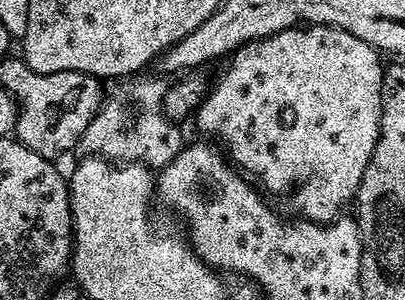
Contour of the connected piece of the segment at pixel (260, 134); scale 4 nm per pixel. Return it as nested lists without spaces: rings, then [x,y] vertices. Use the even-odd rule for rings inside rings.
[[[281,31],[239,47],[229,56],[226,71],[220,72],[218,80],[207,90],[196,120],[206,134],[203,136],[214,141],[222,139],[229,162],[239,172],[266,186],[267,196],[275,195],[280,202],[294,207],[295,216],[311,223],[333,223],[343,214],[342,206],[357,196],[364,169],[368,169],[376,149],[384,63],[378,60],[379,52],[367,43],[317,43],[314,39],[302,39],[300,32]]]

